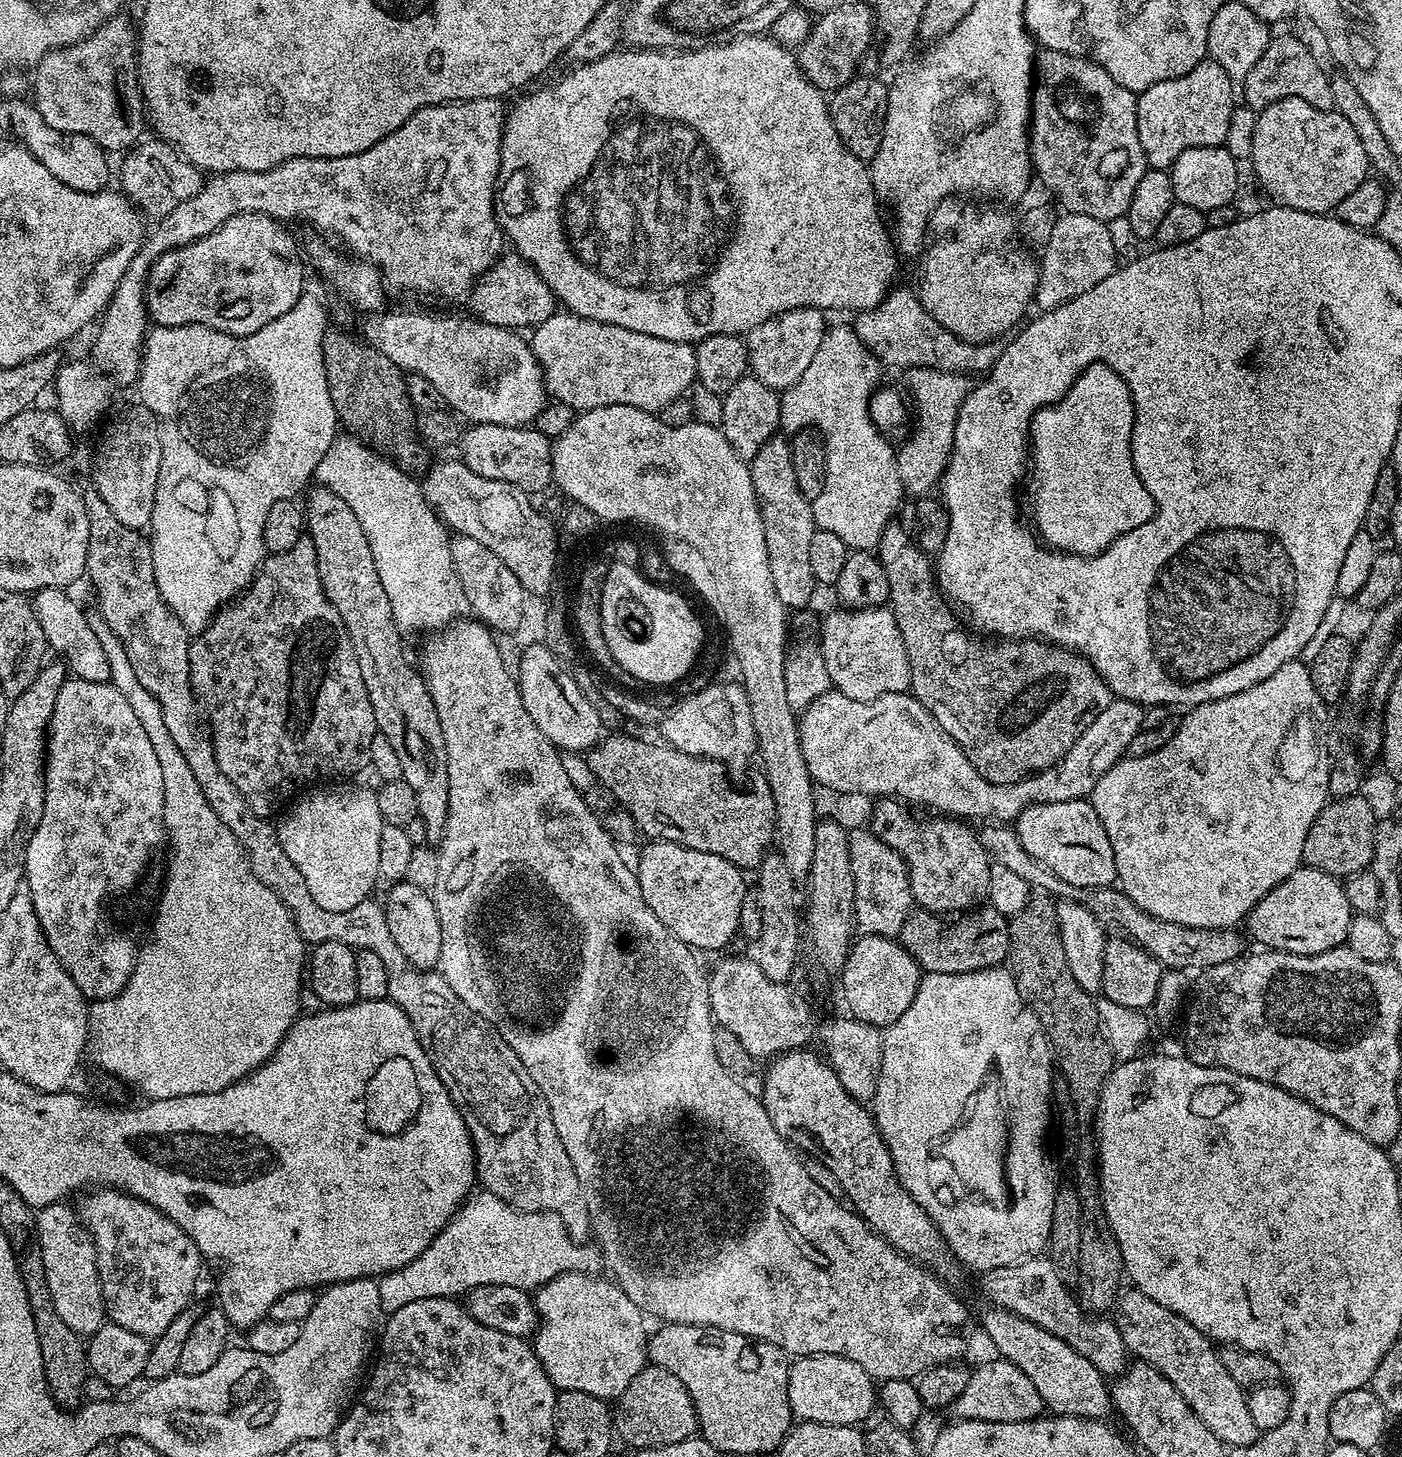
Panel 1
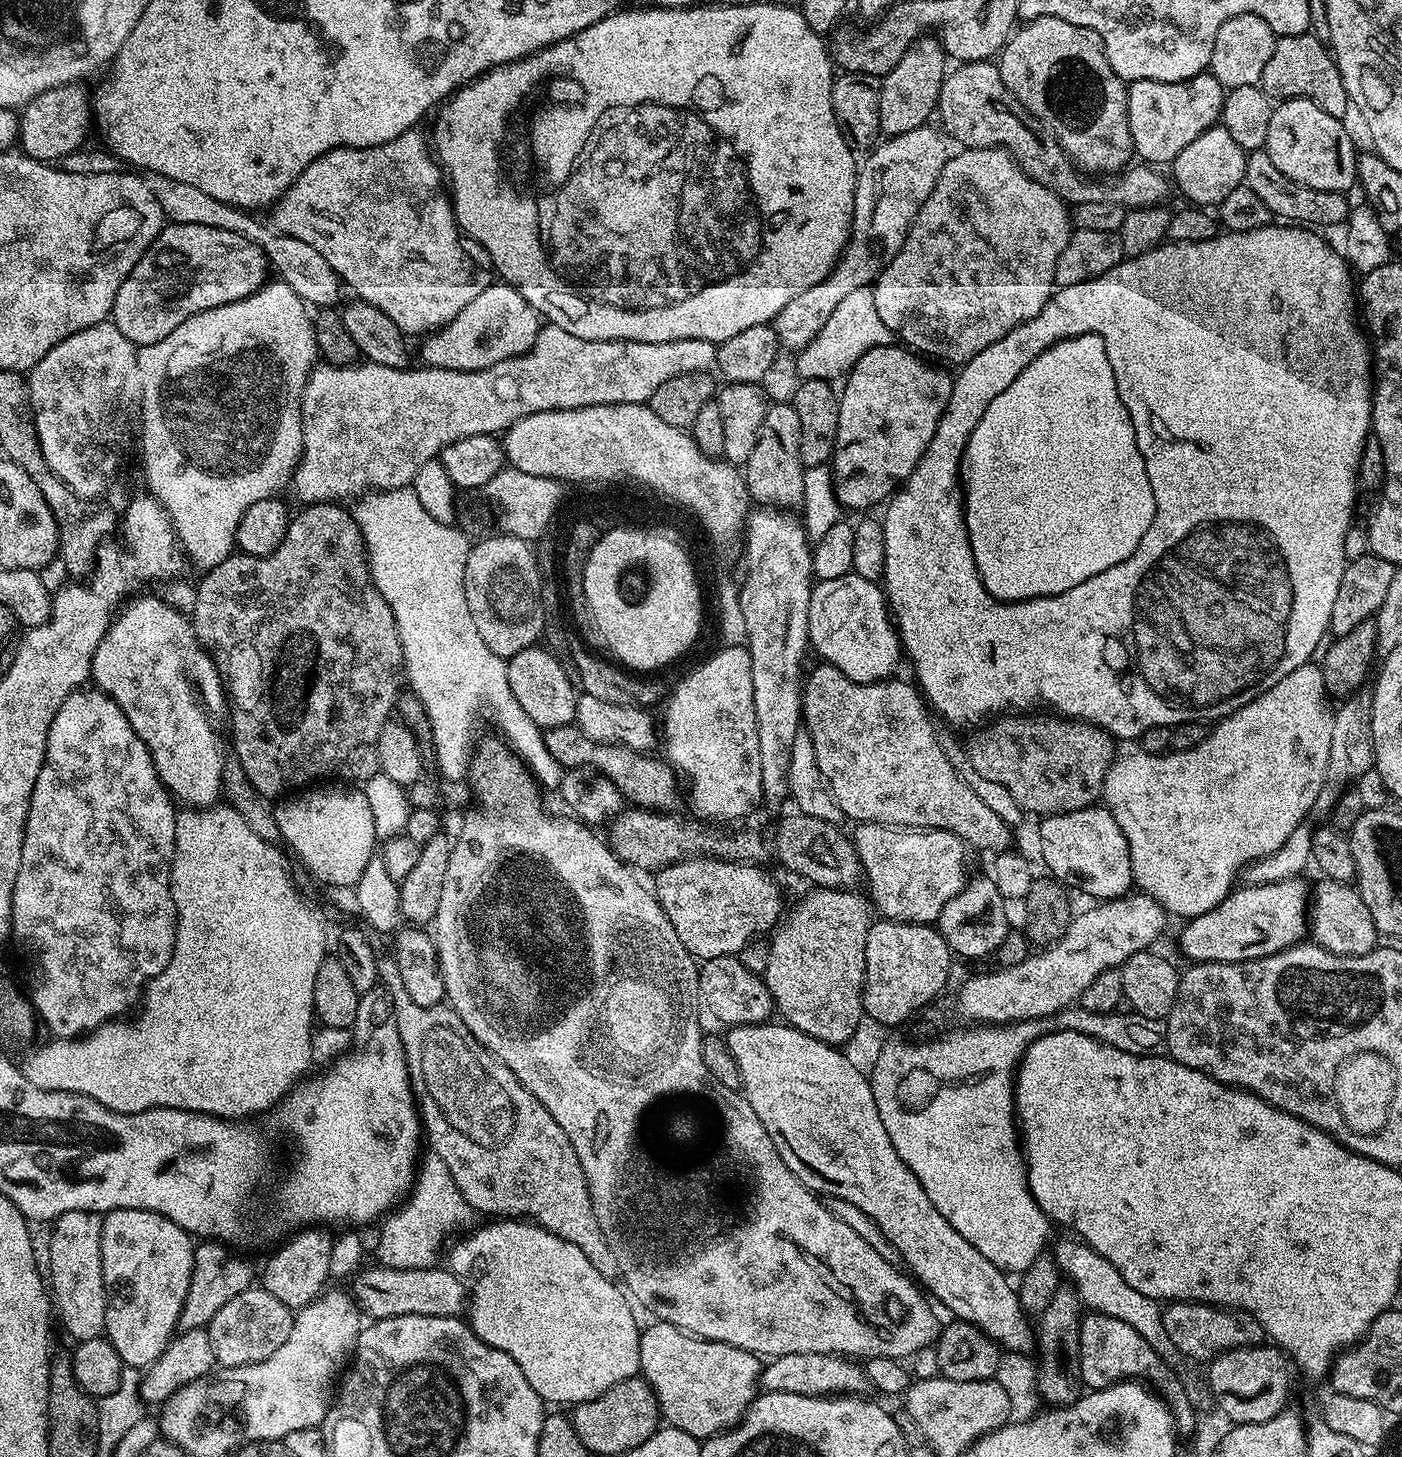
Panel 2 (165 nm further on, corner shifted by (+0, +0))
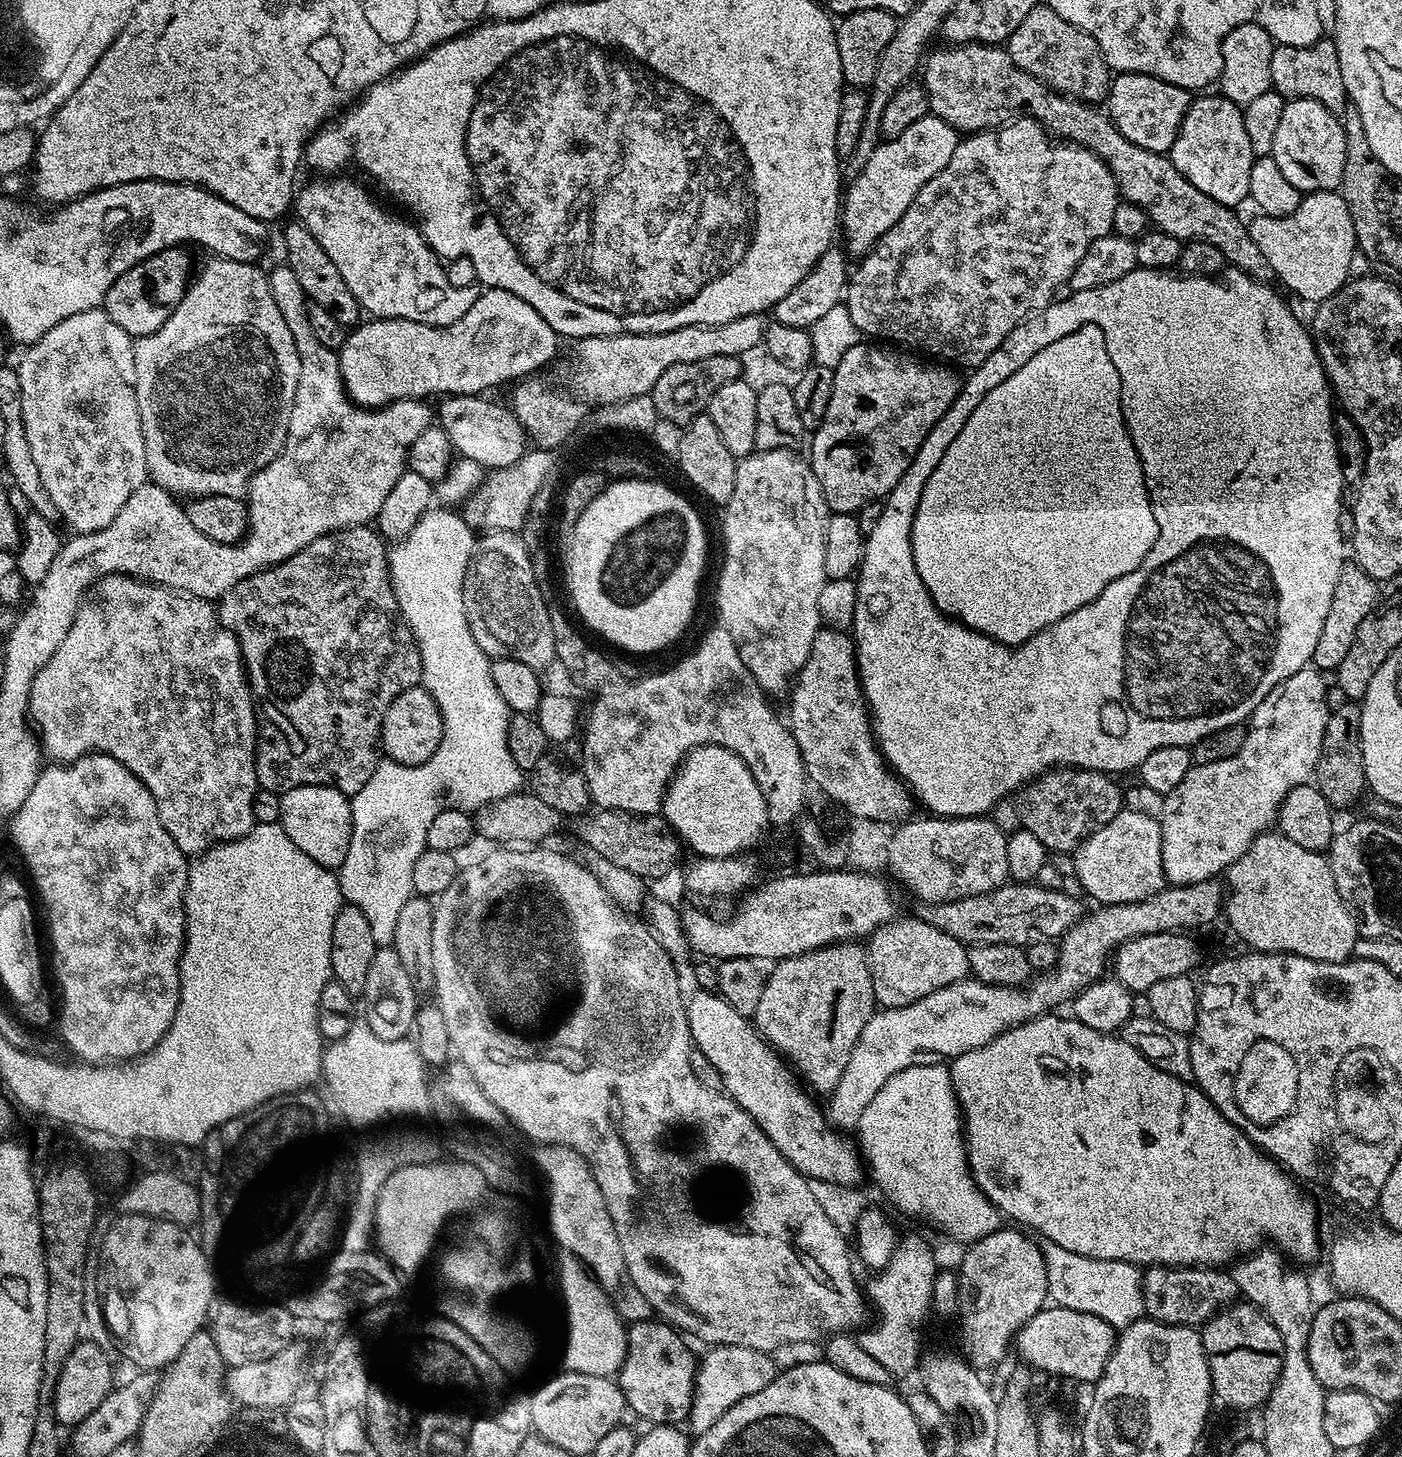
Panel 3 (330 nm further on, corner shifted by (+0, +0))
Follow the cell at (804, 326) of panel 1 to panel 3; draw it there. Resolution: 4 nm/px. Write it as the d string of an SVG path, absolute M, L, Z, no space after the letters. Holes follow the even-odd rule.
M934 115L923 116L914 126L902 130L902 134L885 139L870 154L866 166L854 177L842 196L842 236L843 247L851 255L859 258L869 252L902 214L914 202L918 190L950 162L954 150L960 145L962 136L954 126Z

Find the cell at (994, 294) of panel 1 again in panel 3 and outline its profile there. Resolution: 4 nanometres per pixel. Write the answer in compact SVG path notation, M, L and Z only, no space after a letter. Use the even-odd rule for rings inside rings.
M1022 116L1019 120L1010 120L999 128L989 128L987 132L965 135L954 150L950 162L946 162L946 166L942 166L942 170L938 170L938 174L934 174L934 178L930 178L930 182L926 182L922 190L918 190L906 214L902 214L902 218L898 218L898 222L894 222L894 226L890 226L890 230L882 234L869 252L859 257L857 264L860 265L857 268L855 265L851 269L846 289L846 305L850 318L853 319L858 332L865 337L879 338L892 346L903 346L913 353L923 354L933 361L943 362L948 366L961 364L964 370L976 368L982 362L986 362L986 358L990 358L990 354L994 354L998 346L1002 346L1004 339L1023 320L1028 319L1033 312L1042 311L1046 305L1057 299L1059 292L1056 291L1067 285L1070 274L1074 274L1074 266L1082 262L1082 254L1086 254L1086 250L1090 250L1090 246L1098 238L1112 232L1117 203L1116 179L1106 166L1106 162L1098 158L1098 154L1082 147L1081 144L1070 144L1053 138L1039 122L1031 120L1028 116Z

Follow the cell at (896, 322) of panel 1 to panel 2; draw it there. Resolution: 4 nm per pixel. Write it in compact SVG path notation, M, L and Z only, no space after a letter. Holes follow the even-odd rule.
M871 285L856 287L838 302L837 309L830 314L817 336L806 347L799 349L794 358L796 371L801 379L806 380L832 382L835 381L834 378L841 379L851 372L858 359L866 354L866 350L891 343L893 338L892 332L875 307Z

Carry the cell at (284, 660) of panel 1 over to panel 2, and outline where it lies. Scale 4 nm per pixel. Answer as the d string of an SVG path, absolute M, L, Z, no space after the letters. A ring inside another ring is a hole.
M333 502L333 503L330 503L330 504L309 504L309 505L307 505L307 506L304 506L304 507L301 507L301 508L300 508L300 509L299 509L299 511L300 511L300 513L298 513L298 514L297 514L297 516L296 516L296 513L295 513L295 515L293 515L293 516L292 516L292 517L291 517L291 520L290 520L290 523L289 523L289 526L288 526L288 529L287 529L287 530L286 530L286 538L282 538L282 542L281 542L281 543L280 543L280 545L279 545L279 546L278 546L278 550L274 550L274 551L273 551L273 552L271 552L271 553L270 553L270 554L266 554L266 555L265 555L265 556L245 556L245 555L243 555L243 554L233 554L233 555L231 555L231 556L227 556L227 558L226 558L226 559L224 559L224 560L223 560L223 561L222 561L222 562L218 562L218 566L214 566L214 567L213 567L213 568L209 568L209 569L207 569L207 571L205 571L205 572L204 572L204 573L203 573L203 575L201 575L201 576L204 576L204 577L202 577L202 578L201 578L201 580L200 580L200 585L198 585L198 586L197 586L197 588L196 588L196 601L194 601L194 602L193 602L193 604L192 604L192 612L191 612L191 611L190 611L190 619L191 619L191 622L192 622L192 629L194 629L194 630L195 630L195 632L196 632L196 639L197 639L197 640L199 640L199 641L200 641L200 644L201 644L201 645L202 645L202 647L204 647L204 648L205 648L205 650L206 650L206 651L207 651L207 653L208 653L208 655L209 655L209 656L211 656L211 657L212 657L212 661L213 661L213 662L215 662L215 663L216 663L216 668L217 668L217 669L218 669L218 670L219 670L219 672L220 672L220 679L221 679L221 680L223 680L223 682L224 682L224 687L225 687L225 689L226 689L226 700L227 700L227 703L228 703L228 704L229 704L229 705L230 705L230 712L231 712L231 708L232 708L232 744L233 744L233 746L234 746L234 747L236 747L236 752L234 752L234 756L235 756L235 759L237 759L237 760L239 760L239 761L240 761L240 765L241 765L241 766L242 766L242 770L243 770L243 771L244 771L244 773L245 773L245 774L246 774L246 778L247 778L247 779L248 779L248 783L249 783L249 784L251 784L251 785L252 785L252 788L253 788L253 789L254 789L254 791L256 791L256 792L258 792L258 793L260 793L260 795L261 795L261 797L264 797L264 798L269 798L269 797L268 797L268 796L276 796L276 797L275 797L275 798L280 798L280 797L283 797L283 796L284 796L284 795L285 795L285 793L287 793L287 792L288 792L288 791L289 791L289 790L296 790L296 789L299 789L299 788L300 788L300 787L301 787L301 786L308 786L308 785L311 785L311 784L312 784L312 783L313 783L313 782L320 782L320 781L323 781L323 780L320 780L320 779L322 779L322 778L323 778L323 776L332 776L332 775L336 775L336 776L337 776L337 778L338 778L338 779L340 779L340 780L337 780L337 781L340 781L340 782L367 782L367 780L369 780L369 779L370 779L370 778L371 778L371 776L374 776L374 775L377 775L377 773L379 773L379 771L380 771L380 763L379 763L379 762L378 762L378 734L382 734L382 726L383 726L383 725L384 725L384 723L385 723L385 722L387 722L387 720L388 720L388 719L390 719L390 717L391 717L391 716L392 716L392 715L393 715L393 712L394 712L394 709L395 709L395 708L396 708L396 707L397 707L397 704L398 704L398 697L399 697L399 696L400 696L400 695L401 695L401 692L402 692L402 689L400 689L400 684L401 684L401 688L402 688L402 669L403 669L403 666L404 666L404 655L403 655L403 654L402 654L402 642L401 642L401 641L400 641L400 639L399 639L399 638L398 638L398 626L397 626L397 625L396 625L396 623L395 623L395 622L394 622L394 610L390 610L390 606L389 606L389 605L388 605L388 603L387 603L387 602L386 602L386 598L382 598L382 594L381 594L381 593L380 593L380 592L379 592L379 590L378 590L378 589L377 589L377 588L375 588L375 587L374 587L374 586L367 586L367 587L368 587L368 588L364 588L364 589L362 589L362 590L361 590L361 592L360 592L360 593L358 593L358 594L357 594L357 596L355 596L355 594L354 594L354 593L352 593L352 576L364 576L364 577L367 577L367 576L368 576L368 575L369 575L369 570L368 570L368 565L367 565L367 563L366 563L366 553L365 553L365 550L364 550L364 539L363 539L363 538L362 538L362 530L361 530L361 529L360 529L360 527L359 527L359 526L358 526L358 522L357 522L357 521L356 521L356 520L355 520L355 519L354 519L354 517L353 517L353 516L352 516L352 513L351 513L351 511L349 511L349 509L348 509L348 508L347 508L347 507L345 507L345 505L344 505L344 504L343 504L343 503L340 503L340 502Z

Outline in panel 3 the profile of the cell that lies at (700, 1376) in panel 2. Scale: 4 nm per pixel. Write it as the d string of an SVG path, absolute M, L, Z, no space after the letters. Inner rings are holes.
M660 1318L635 1321L627 1334L628 1353L618 1373L618 1383L629 1409L652 1426L683 1425L696 1389L697 1353L688 1349L689 1341L673 1325Z

